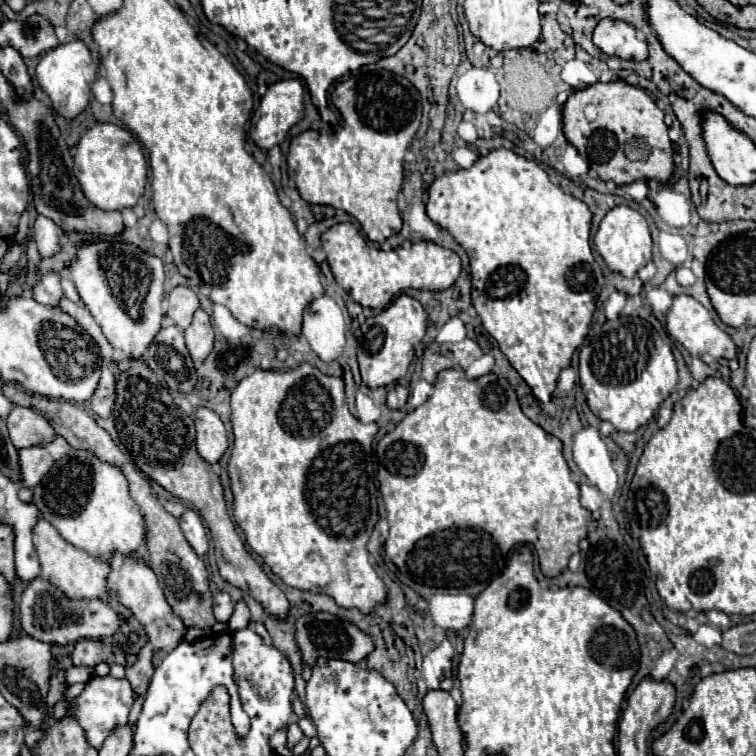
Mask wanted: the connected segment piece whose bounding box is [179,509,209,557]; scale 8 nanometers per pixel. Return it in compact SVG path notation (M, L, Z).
M185 509L185 513L179 519L179 525L181 525L183 533L185 533L185 539L193 547L193 551L199 557L203 557L207 553L207 549L209 549L209 541L207 541L207 533L205 533L205 527L203 527L199 515L193 509Z

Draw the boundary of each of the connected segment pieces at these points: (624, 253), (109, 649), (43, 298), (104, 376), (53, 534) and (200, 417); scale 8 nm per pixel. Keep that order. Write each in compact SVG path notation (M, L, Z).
M617 205L615 209L607 211L607 215L599 223L593 243L597 253L605 259L607 267L615 273L621 273L623 277L635 277L637 271L651 259L651 233L647 221L639 211L627 205Z
M83 639L75 645L73 653L71 653L71 661L73 665L97 665L99 661L107 661L107 663L121 663L125 665L125 653L129 651L129 645L105 645L101 641L91 641L91 639Z
M45 273L41 279L31 287L31 295L37 303L43 305L59 305L59 299L63 295L59 275L57 273Z
M105 365L101 369L101 379L89 401L89 407L99 417L109 417L113 403L115 403L115 375L113 375L113 369L109 365Z
M43 517L37 519L35 527L33 527L33 543L41 561L41 577L51 581L55 587L63 589L63 593L67 593L69 597L83 597L83 599L101 599L107 601L109 597L109 589L105 585L107 573L109 573L109 563L89 555L87 551L67 543L59 531L45 521Z
M199 407L193 415L193 421L197 431L197 437L195 437L197 453L205 461L217 463L227 449L227 433L219 415L207 407Z

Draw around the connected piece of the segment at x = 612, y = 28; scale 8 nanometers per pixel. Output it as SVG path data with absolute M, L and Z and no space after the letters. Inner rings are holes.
M601 19L593 29L593 43L607 55L631 61L647 59L647 43L637 37L629 23L619 19Z

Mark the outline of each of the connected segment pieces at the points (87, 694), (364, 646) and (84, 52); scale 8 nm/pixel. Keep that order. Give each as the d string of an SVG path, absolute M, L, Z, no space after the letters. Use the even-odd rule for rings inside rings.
M93 675L87 683L85 689L81 691L79 697L75 697L71 701L71 707L67 709L67 717L77 719L77 723L81 725L81 729L85 731L85 739L93 749L101 749L105 739L113 733L113 729L127 725L127 715L131 711L131 705L135 701L135 693L129 685L129 681L123 679L115 679L111 675L105 677L97 677Z
M307 613L301 615L295 621L295 641L299 647L299 653L303 657L303 663L313 667L317 657L331 657L331 659L345 659L351 663L359 663L365 659L367 653L373 649L371 637L367 637L363 631L359 631L349 621L343 621L331 613Z
M71 41L71 43L65 43L65 45L57 45L55 49L47 51L37 69L37 79L39 79L39 85L43 87L43 91L49 95L51 103L53 103L53 109L67 117L67 119L73 119L77 117L89 103L89 97L91 97L91 83L95 81L95 75L97 75L97 65L93 63L91 59L91 53L87 49L87 45L83 41Z

